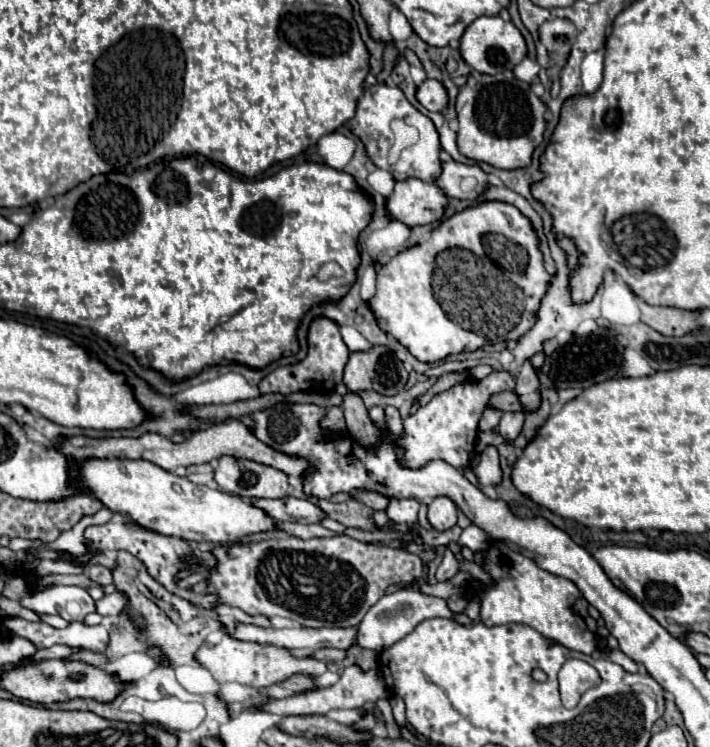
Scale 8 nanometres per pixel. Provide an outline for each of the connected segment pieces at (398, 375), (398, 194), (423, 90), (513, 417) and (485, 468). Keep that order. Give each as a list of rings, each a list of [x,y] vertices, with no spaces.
[[[375,345],[369,351],[357,351],[349,355],[343,383],[353,393],[373,389],[383,395],[395,395],[405,387],[407,371],[395,357],[395,351]]]
[[[421,179],[397,181],[393,193],[385,199],[385,209],[389,217],[409,227],[427,225],[441,219],[445,205],[447,199],[439,191],[439,187]]]
[[[425,79],[415,93],[417,101],[427,109],[427,111],[443,111],[447,107],[447,91],[445,87],[435,81],[435,79]]]
[[[503,413],[501,423],[497,427],[499,435],[507,439],[515,439],[523,427],[523,417],[525,417],[523,413]]]
[[[487,445],[481,453],[481,463],[475,467],[475,475],[481,485],[497,485],[501,481],[499,453],[495,445]]]

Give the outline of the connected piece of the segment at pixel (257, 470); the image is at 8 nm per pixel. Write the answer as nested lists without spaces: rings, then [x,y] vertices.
[[[219,457],[215,465],[215,481],[227,493],[239,497],[281,499],[289,491],[287,475],[275,467],[237,457]]]

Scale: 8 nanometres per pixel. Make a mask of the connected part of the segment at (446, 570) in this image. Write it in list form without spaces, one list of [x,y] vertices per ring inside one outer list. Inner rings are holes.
[[[445,549],[443,561],[441,561],[441,565],[437,567],[437,573],[435,573],[437,581],[441,581],[441,583],[443,583],[443,581],[449,581],[451,577],[457,575],[457,571],[459,571],[459,563],[457,563],[455,555],[451,553],[451,549]]]

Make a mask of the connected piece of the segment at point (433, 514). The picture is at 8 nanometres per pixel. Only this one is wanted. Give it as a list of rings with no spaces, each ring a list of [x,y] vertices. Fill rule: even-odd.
[[[435,497],[429,503],[429,515],[427,517],[435,529],[445,531],[457,523],[457,513],[459,513],[459,509],[449,497]]]

